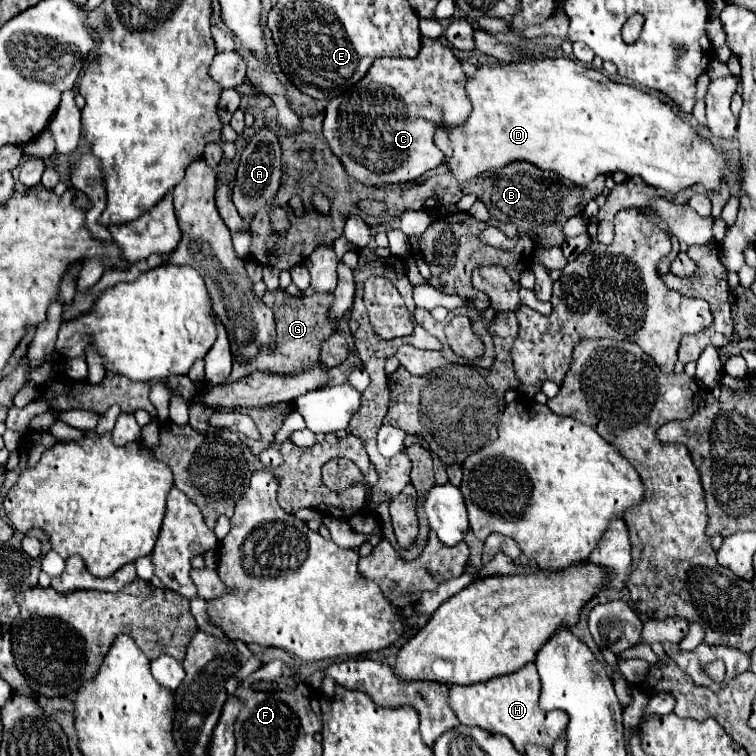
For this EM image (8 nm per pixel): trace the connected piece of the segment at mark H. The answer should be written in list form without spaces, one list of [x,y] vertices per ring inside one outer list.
[[[528,663],[516,673],[494,677],[484,683],[466,685],[466,687],[450,685],[448,703],[462,725],[472,725],[472,727],[476,725],[480,729],[506,735],[518,751],[522,751],[528,743],[536,743],[552,749],[558,735],[568,725],[568,713],[542,711],[538,707],[538,695],[540,695],[538,671],[534,663]]]

